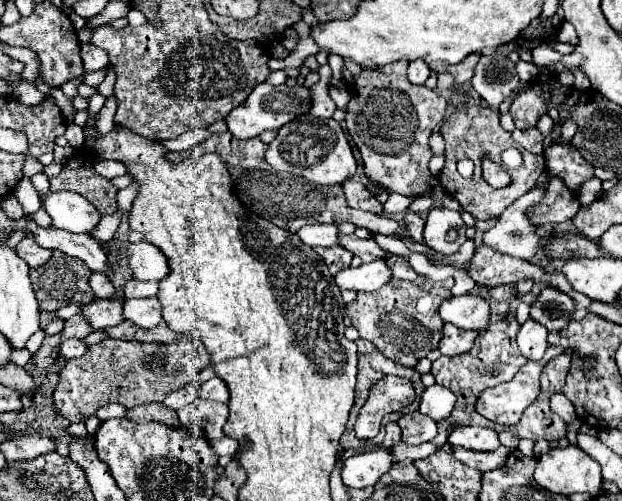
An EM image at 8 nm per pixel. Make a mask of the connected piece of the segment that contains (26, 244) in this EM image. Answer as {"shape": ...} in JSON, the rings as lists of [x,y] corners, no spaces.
{"shape":[[[26,236],[24,240],[20,240],[20,244],[16,246],[18,256],[30,266],[30,268],[38,268],[44,266],[48,262],[48,258],[52,256],[50,250],[46,248],[38,248],[38,244],[34,244],[34,240],[30,240],[30,236]]]}

